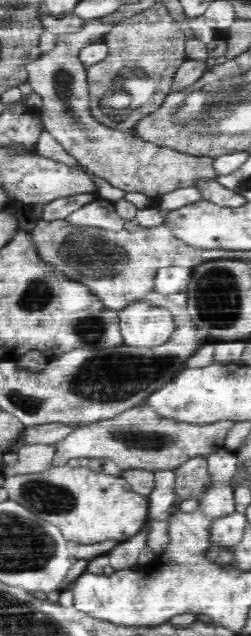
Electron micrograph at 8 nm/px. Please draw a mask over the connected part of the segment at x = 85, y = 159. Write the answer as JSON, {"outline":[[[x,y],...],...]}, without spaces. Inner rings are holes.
{"outline":[[[109,16],[83,19],[75,29],[57,34],[53,50],[41,53],[27,63],[27,81],[42,97],[41,115],[47,134],[97,177],[125,192],[142,192],[152,201],[176,188],[191,186],[196,178],[217,176],[213,158],[181,153],[157,145],[155,141],[112,130],[91,118],[87,102],[87,66],[81,61],[81,52],[88,44],[104,40],[115,27],[117,24],[110,22]]]}

